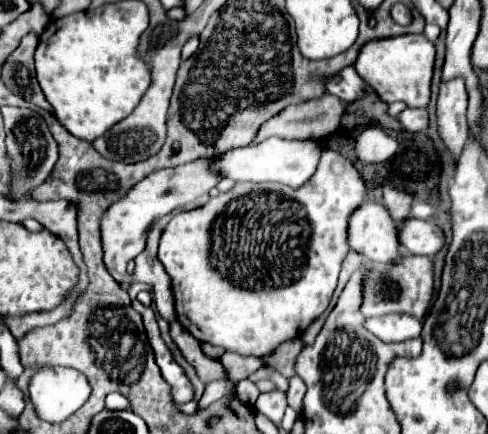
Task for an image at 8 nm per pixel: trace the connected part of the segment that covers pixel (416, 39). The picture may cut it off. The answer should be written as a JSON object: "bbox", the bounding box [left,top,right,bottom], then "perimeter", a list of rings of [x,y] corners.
{"bbox":[353,35,435,107],"perimeter":[[[399,35],[365,43],[353,67],[379,97],[385,97],[381,101],[403,101],[407,107],[427,107],[431,93],[429,85],[433,75],[433,61],[435,47],[425,35]]]}

